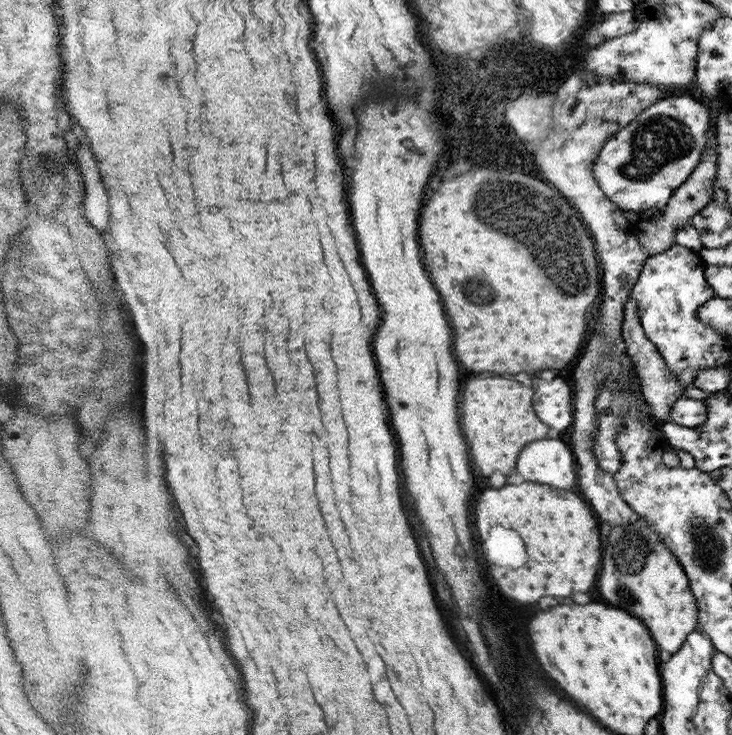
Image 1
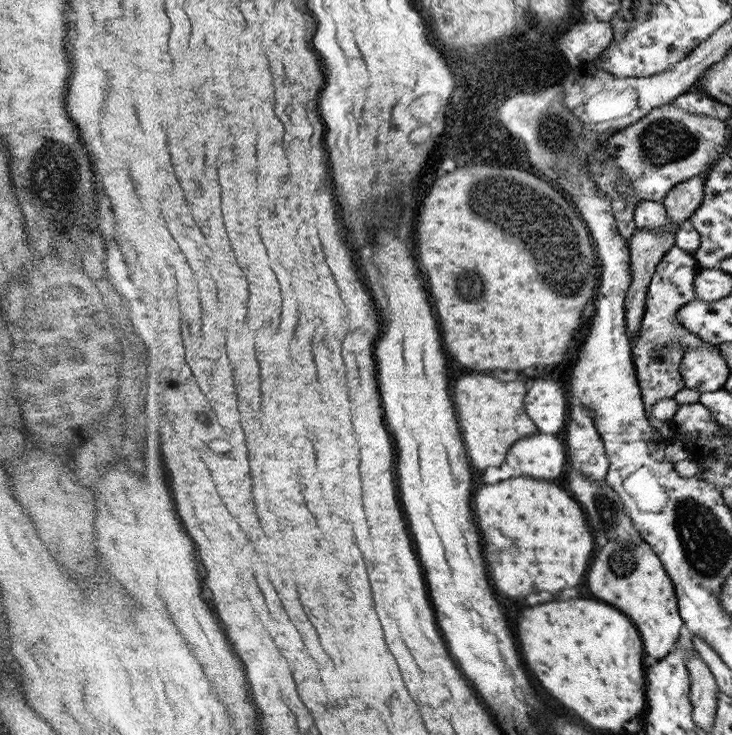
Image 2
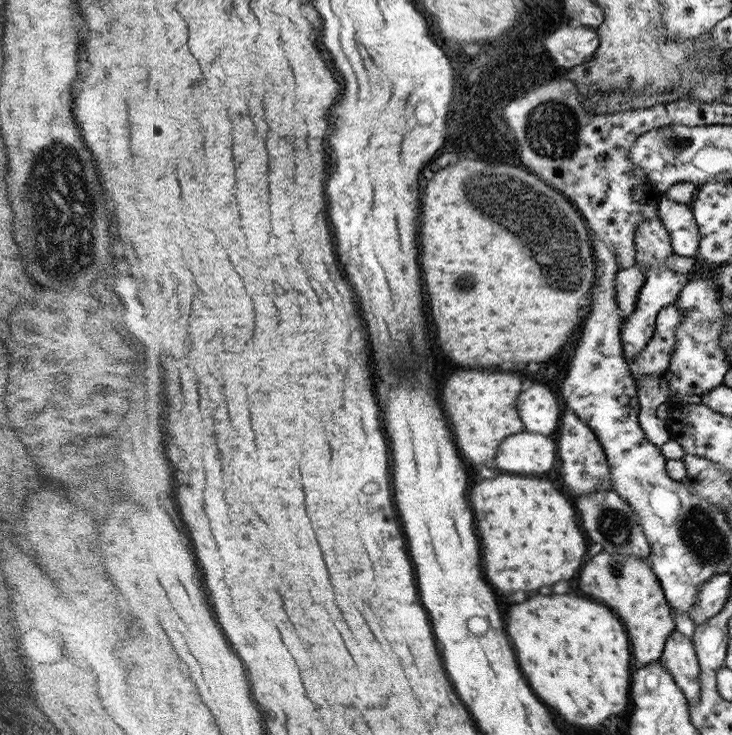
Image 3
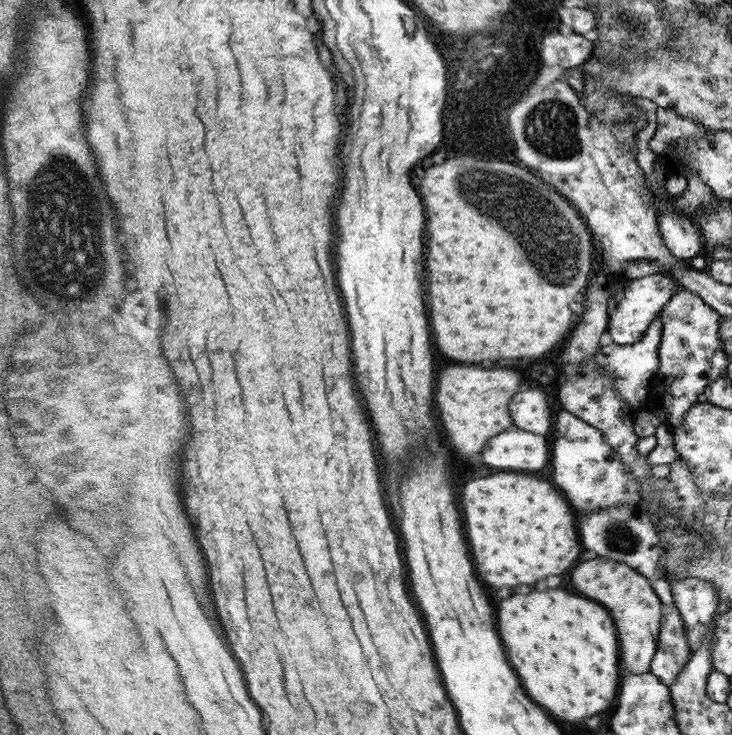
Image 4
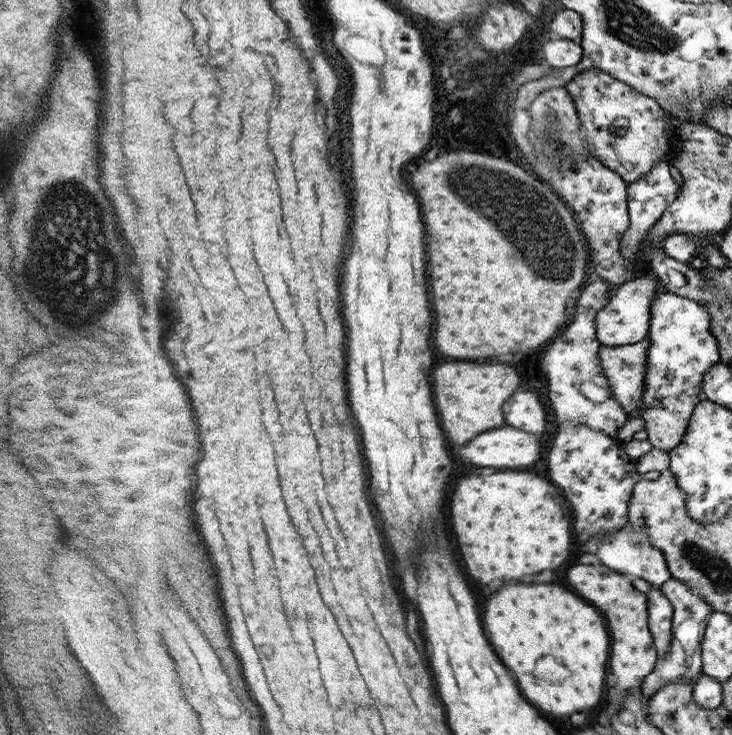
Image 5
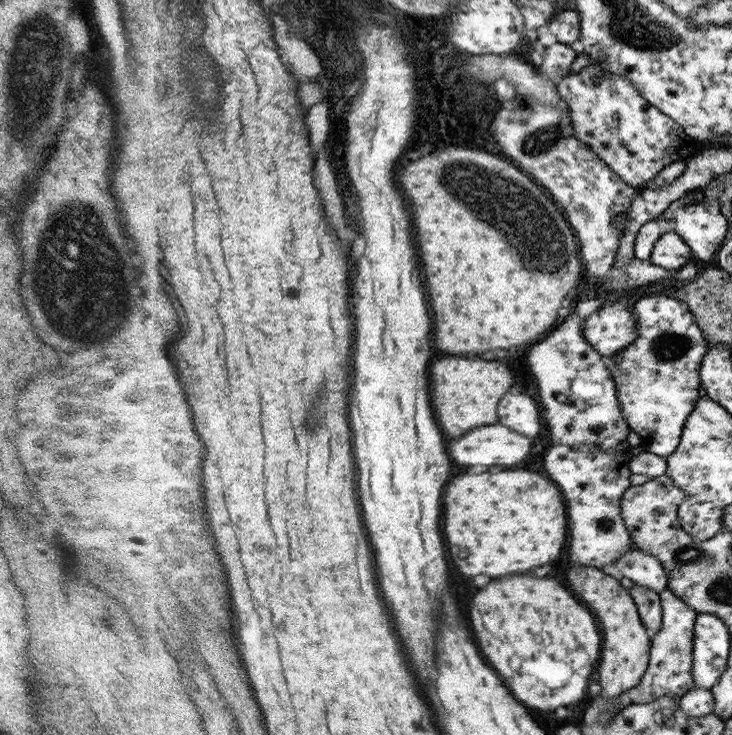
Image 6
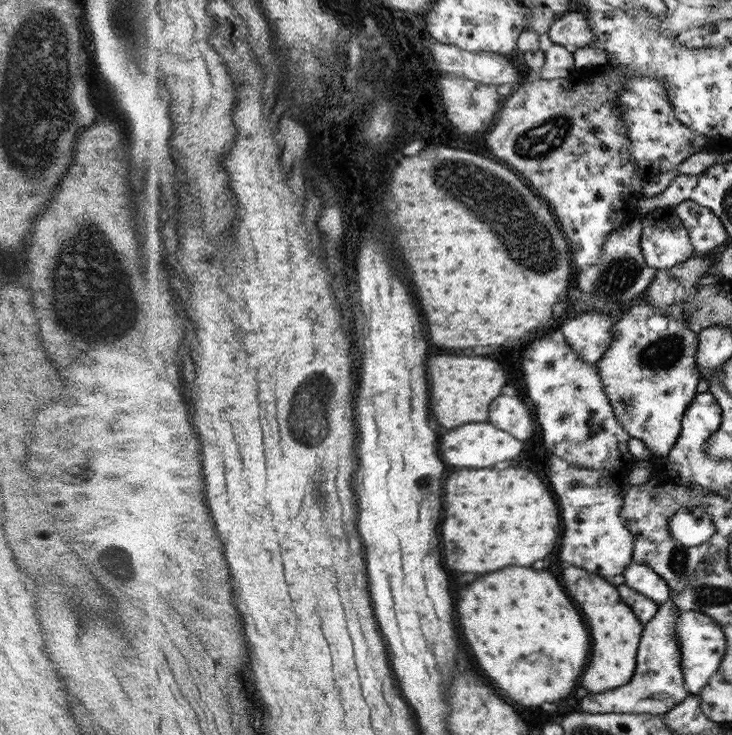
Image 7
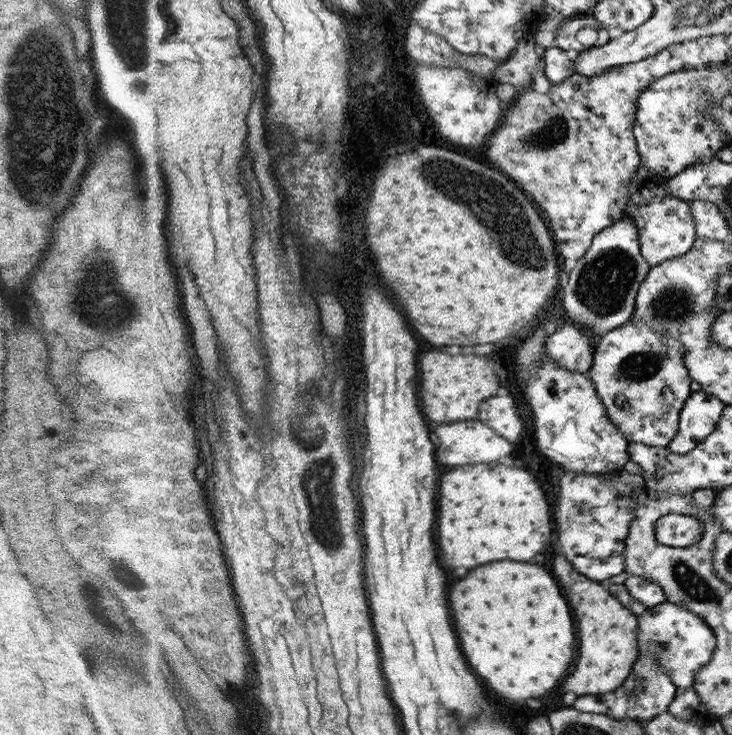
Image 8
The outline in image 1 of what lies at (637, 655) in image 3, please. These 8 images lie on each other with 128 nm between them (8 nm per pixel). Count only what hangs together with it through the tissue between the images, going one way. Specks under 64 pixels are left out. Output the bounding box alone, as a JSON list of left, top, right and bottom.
[600,516,699,662]

